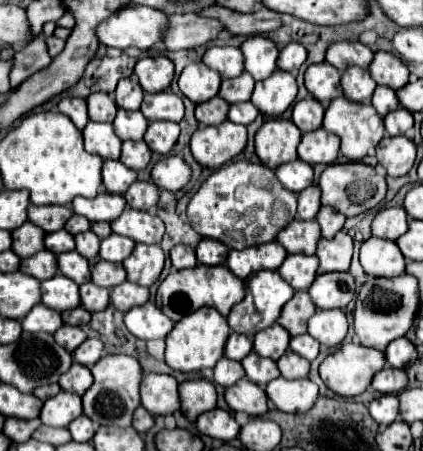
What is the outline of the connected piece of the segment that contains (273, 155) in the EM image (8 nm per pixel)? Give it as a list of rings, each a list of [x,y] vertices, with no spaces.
[[[269,119],[255,135],[255,151],[265,167],[275,169],[297,159],[299,141],[301,131],[295,127],[293,121]]]

